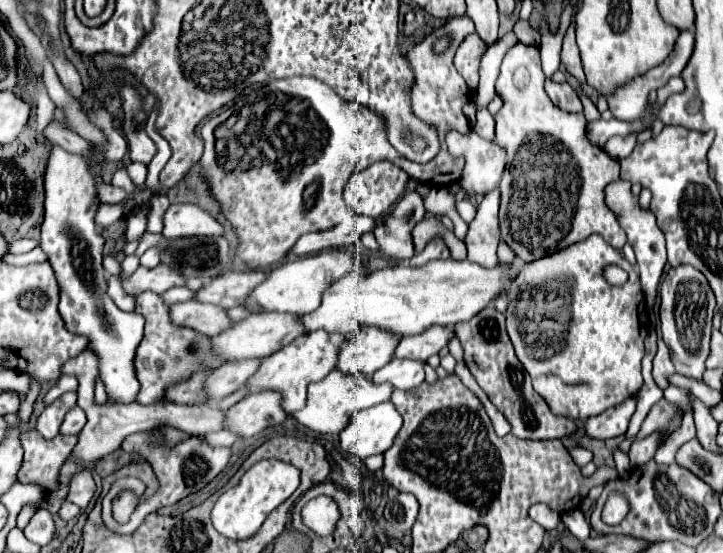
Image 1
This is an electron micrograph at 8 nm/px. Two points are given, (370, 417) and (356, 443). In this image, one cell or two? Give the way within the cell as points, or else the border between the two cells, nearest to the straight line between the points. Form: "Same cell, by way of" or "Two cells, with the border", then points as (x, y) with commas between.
Same cell, by way of (365, 432)

